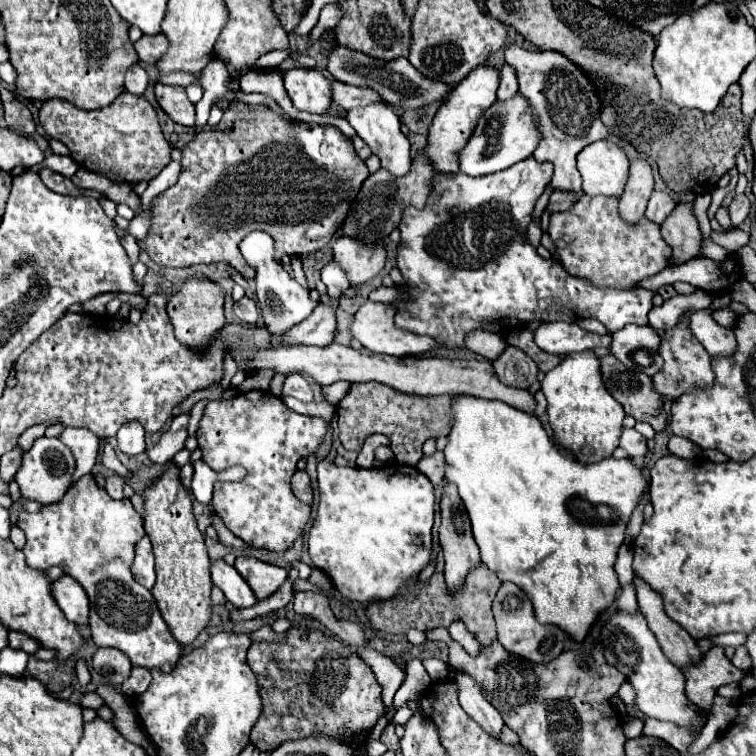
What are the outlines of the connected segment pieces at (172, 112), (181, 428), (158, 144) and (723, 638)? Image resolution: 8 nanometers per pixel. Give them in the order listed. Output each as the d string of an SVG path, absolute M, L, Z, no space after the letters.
M157 82L155 98L173 122L183 124L183 126L195 124L195 106L189 102L183 86L167 86L167 84Z
M181 414L181 416L173 418L169 430L161 434L159 442L155 442L151 448L145 450L151 462L155 462L155 464L165 464L165 462L169 462L179 450L183 450L185 440L187 440L187 422L189 422L189 414Z
M123 92L115 102L99 110L81 110L67 100L51 98L41 106L39 122L51 138L67 144L77 164L105 174L113 182L149 182L171 162L171 144L163 138L157 114L143 96Z
M719 634L715 638L711 638L713 644L721 644L721 646L743 646L747 640L747 634Z

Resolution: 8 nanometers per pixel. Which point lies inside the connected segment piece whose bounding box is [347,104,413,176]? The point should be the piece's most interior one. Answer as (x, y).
(378, 124)

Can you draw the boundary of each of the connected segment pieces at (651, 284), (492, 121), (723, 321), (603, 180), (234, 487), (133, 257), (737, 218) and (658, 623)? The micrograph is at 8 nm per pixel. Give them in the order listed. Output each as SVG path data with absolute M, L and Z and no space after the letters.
M699 256L693 262L689 260L683 266L673 266L673 268L669 266L651 278L639 280L637 288L647 288L651 292L657 292L663 284L673 284L677 280L683 280L693 284L695 288L713 292L713 290L719 290L719 286L725 288L729 280L737 280L737 278L741 278L741 266L735 260L735 256L729 256L723 264L711 258Z
M517 92L509 100L497 100L485 110L469 144L461 150L459 170L469 176L483 176L505 170L529 158L539 142L541 142L541 132L537 128L537 120L529 110L527 98L521 92Z
M729 308L713 310L713 320L715 320L717 324L725 326L725 328L733 328L733 324L735 324L735 318L737 318L737 314L735 314L733 310L729 310Z
M611 140L589 144L577 156L577 168L583 178L583 190L589 196L615 196L623 194L629 178L629 160L625 152Z
M249 390L233 396L231 400L211 400L205 410L203 418L199 422L199 430L195 434L201 450L203 462L207 462L215 472L221 472L229 466L241 464L247 468L247 476L239 482L217 482L211 506L217 512L217 516L223 520L223 524L243 542L255 548L267 548L275 552L287 550L295 538L303 532L311 508L303 502L299 502L291 492L291 476L297 470L297 462L309 454L313 454L319 444L323 442L327 434L327 422L323 418L315 416L303 416L285 406L285 402L271 392L265 390Z
M126 235L121 239L121 244L127 252L131 265L135 265L139 261L141 249L137 244L137 240L133 236Z
M735 194L728 207L729 216L731 216L731 226L737 228L749 214L749 200L745 194Z
M635 576L633 584L637 586L639 610L645 616L649 630L661 644L665 656L679 668L699 664L703 652L699 650L697 642L677 622L669 620L669 616L663 610L661 596L657 596L657 592L653 592L639 576Z

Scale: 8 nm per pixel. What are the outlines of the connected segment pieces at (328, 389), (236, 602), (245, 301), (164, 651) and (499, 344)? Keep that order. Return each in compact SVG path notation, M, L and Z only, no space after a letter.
M333 382L329 386L323 386L321 392L323 392L323 396L325 396L327 402L331 402L333 406L337 406L337 402L345 396L345 392L349 390L349 386L351 386L349 382Z
M223 558L211 564L211 580L217 588L223 590L227 600L237 608L249 608L257 602L253 590L243 580L243 576L233 566L229 566Z
M243 296L241 300L237 300L233 308L235 314L237 314L237 318L241 322L257 322L259 320L259 310L257 310L255 302L251 298L247 298L247 296Z
M85 474L69 488L61 504L43 506L35 514L21 512L17 526L25 532L27 544L23 554L31 568L47 570L59 566L85 588L91 608L89 628L97 646L117 648L125 652L135 666L149 670L159 668L169 672L175 668L181 646L173 640L151 592L135 582L131 574L135 544L145 532L143 520L129 498L113 500L97 486L91 474Z
M473 330L465 336L465 344L471 352L477 352L485 356L487 360L495 360L505 350L505 340L499 334L485 332L485 330Z

